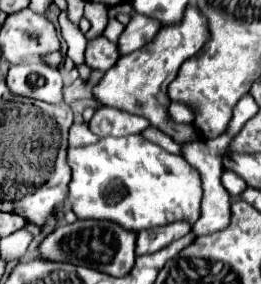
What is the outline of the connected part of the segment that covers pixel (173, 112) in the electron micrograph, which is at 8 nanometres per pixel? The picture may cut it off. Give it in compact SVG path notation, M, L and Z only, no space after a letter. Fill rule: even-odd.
M171 102L169 120L173 120L173 122L193 122L193 112L191 112L191 108L187 104Z

